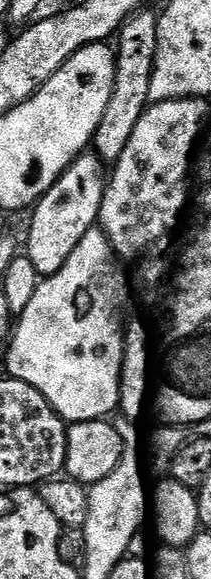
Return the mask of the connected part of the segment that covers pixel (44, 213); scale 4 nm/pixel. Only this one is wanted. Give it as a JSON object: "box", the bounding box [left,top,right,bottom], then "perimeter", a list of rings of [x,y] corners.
{"box":[23,153,107,277],"perimeter":[[[82,153],[57,178],[55,185],[51,185],[51,189],[47,189],[44,197],[37,200],[31,211],[33,216],[29,219],[29,240],[23,243],[23,247],[29,256],[29,263],[35,265],[38,276],[48,277],[59,273],[59,269],[63,269],[63,265],[67,263],[67,257],[71,257],[75,245],[79,245],[79,241],[83,241],[83,237],[87,237],[87,233],[92,227],[98,226],[106,182],[107,171],[101,160],[97,158],[96,154]]]}

